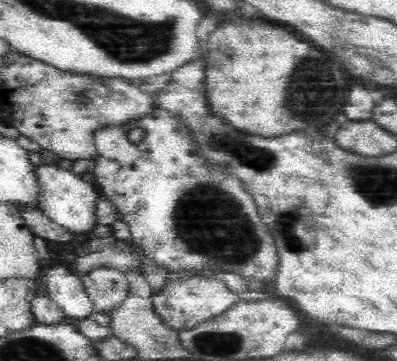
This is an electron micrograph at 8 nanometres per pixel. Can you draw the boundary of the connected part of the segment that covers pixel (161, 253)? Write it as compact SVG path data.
M153 109L152 113L140 119L137 123L133 122L130 128L141 127L141 131L145 131L145 137L141 139L140 143L130 143L126 138L126 132L123 133L123 128L117 128L112 130L98 131L95 136L95 150L97 155L95 157L95 173L97 180L97 187L101 192L104 199L112 201L117 209L123 216L122 221L130 227L131 237L133 241L136 241L137 245L143 248L146 255L154 259L161 267L164 267L168 271L177 272L184 270L195 269L198 272L205 271L235 271L235 273L245 273L245 271L239 271L247 265L253 265L257 267L259 263L255 261L255 252L257 247L261 245L263 241L263 219L259 215L259 209L257 209L257 203L253 199L253 195L245 189L245 183L241 181L241 178L236 174L236 171L228 163L212 163L206 159L205 148L201 148L201 144L197 142L197 137L192 131L192 128L186 123L182 115L175 111L167 111L163 109Z

